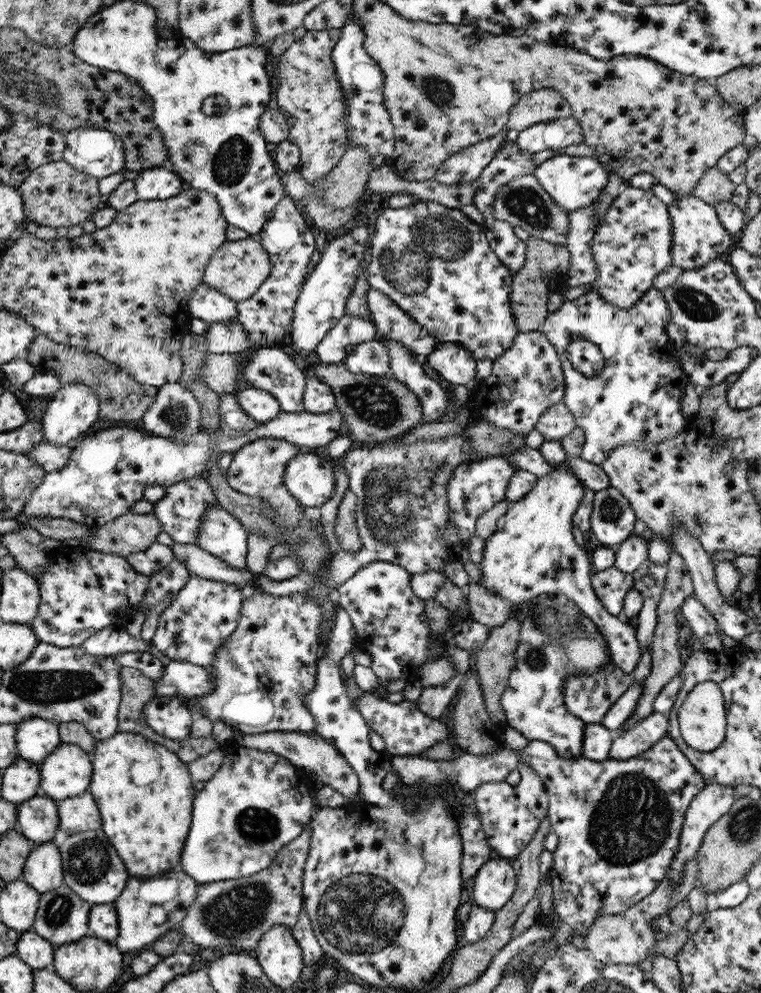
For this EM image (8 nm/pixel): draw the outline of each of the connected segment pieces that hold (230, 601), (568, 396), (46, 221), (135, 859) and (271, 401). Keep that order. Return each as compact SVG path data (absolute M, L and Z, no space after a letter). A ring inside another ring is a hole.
M192 575L184 587L172 596L170 605L159 614L158 626L151 639L152 646L156 646L163 656L168 656L172 661L185 662L202 667L210 666L214 662L214 656L216 656L218 650L221 650L222 644L230 638L237 628L238 618L241 616L245 598L246 594L232 583Z
M594 288L579 298L572 301L564 301L556 311L549 311L541 326L543 333L558 351L558 358L562 361L562 370L565 378L565 390L563 403L572 413L577 427L585 435L584 445L580 457L585 462L601 465L607 455L616 446L633 444L634 442L667 442L676 434L681 434L687 426L688 420L684 419L680 410L680 402L687 384L688 378L682 372L681 361L678 361L678 348L671 343L666 334L666 325L669 321L668 301L661 290L652 288L636 302L630 310L620 310L614 304L606 302L598 290ZM574 338L586 338L594 344L598 344L604 358L604 368L596 376L587 377L580 375L572 367L566 357L566 348Z
M64 160L34 169L28 180L17 188L24 198L25 219L36 225L68 228L90 220L100 204L100 180L84 174Z
M121 730L113 737L97 741L92 756L94 778L90 781L90 794L100 807L101 829L110 834L118 854L130 862L130 875L152 877L178 869L194 804L187 764L160 743Z
M242 386L236 392L238 404L248 417L251 417L256 423L264 423L277 418L280 413L278 399L274 398L269 391Z

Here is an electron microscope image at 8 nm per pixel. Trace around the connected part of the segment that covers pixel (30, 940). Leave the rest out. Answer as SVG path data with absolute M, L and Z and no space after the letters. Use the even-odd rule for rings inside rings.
M30 930L20 934L17 943L18 957L35 970L43 970L53 965L56 946Z

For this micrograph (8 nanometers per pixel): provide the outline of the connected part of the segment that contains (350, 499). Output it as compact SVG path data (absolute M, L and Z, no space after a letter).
M349 490L338 507L336 517L336 538L340 544L338 550L358 552L362 548L356 524L356 504L356 496Z

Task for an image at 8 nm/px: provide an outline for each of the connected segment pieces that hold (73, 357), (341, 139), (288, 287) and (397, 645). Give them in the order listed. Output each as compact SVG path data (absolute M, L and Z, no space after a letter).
M38 333L34 338L24 359L30 361L36 370L54 370L61 379L62 386L78 381L94 388L100 399L103 425L139 425L157 396L157 386L138 382L120 366L107 361L98 353L82 349L70 350L70 346L51 341L44 333Z
M341 29L306 31L298 38L282 56L278 57L278 76L280 84L276 90L276 104L287 115L289 136L287 141L299 148L300 162L296 170L304 176L308 183L320 187L320 181L338 165L338 161L348 150L348 134L346 134L346 98L342 96L341 84L338 83L336 68L333 62L333 50L341 38Z
M286 195L282 197L277 208L273 209L272 216L265 223L265 228L262 229L257 239L269 252L272 272L252 297L237 303L237 321L248 332L254 348L283 346L284 339L289 338L290 340L294 302L301 296L302 288L305 288L306 279L308 279L306 266L310 264L310 256L314 254L314 236L302 212L296 208L294 200Z
M377 561L358 570L350 580L336 588L336 601L348 612L357 636L365 638L364 651L372 657L370 668L378 678L375 692L378 699L388 696L388 682L418 680L420 667L432 661L430 652L435 644L426 617L426 604L412 592L410 577L396 564Z

